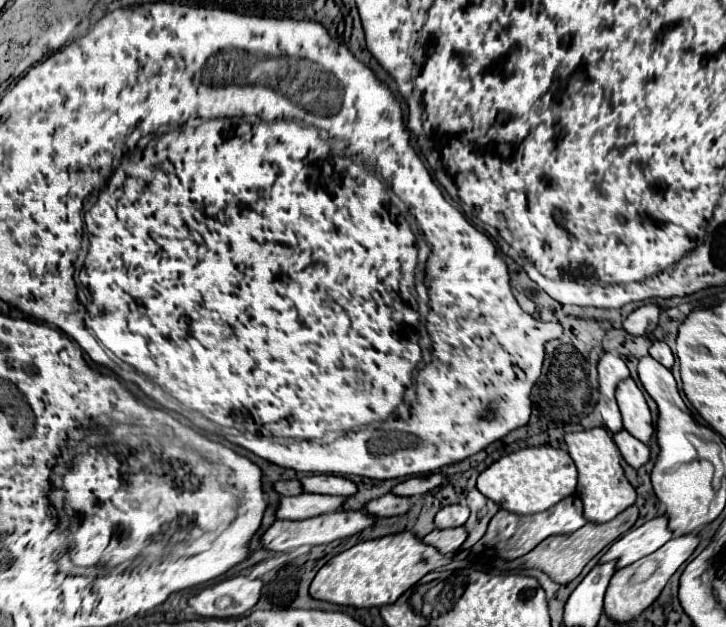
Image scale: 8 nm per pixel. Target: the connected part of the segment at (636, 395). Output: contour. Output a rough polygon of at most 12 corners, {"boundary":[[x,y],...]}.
{"boundary":[[627,378],[617,386],[623,428],[649,446],[653,418],[643,392]]}

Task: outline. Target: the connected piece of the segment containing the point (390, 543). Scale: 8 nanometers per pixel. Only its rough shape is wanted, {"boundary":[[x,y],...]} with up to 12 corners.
{"boundary":[[413,532],[361,542],[311,582],[317,600],[393,604],[449,564]]}

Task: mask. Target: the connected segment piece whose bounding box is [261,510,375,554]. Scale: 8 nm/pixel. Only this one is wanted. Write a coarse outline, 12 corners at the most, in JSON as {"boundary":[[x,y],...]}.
{"boundary":[[331,512],[299,522],[275,520],[261,536],[271,554],[329,544],[375,518]]}

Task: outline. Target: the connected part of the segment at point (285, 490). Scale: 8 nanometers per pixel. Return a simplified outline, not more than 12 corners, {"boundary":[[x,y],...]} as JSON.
{"boundary":[[281,480],[273,488],[279,496],[301,494],[299,480]]}

